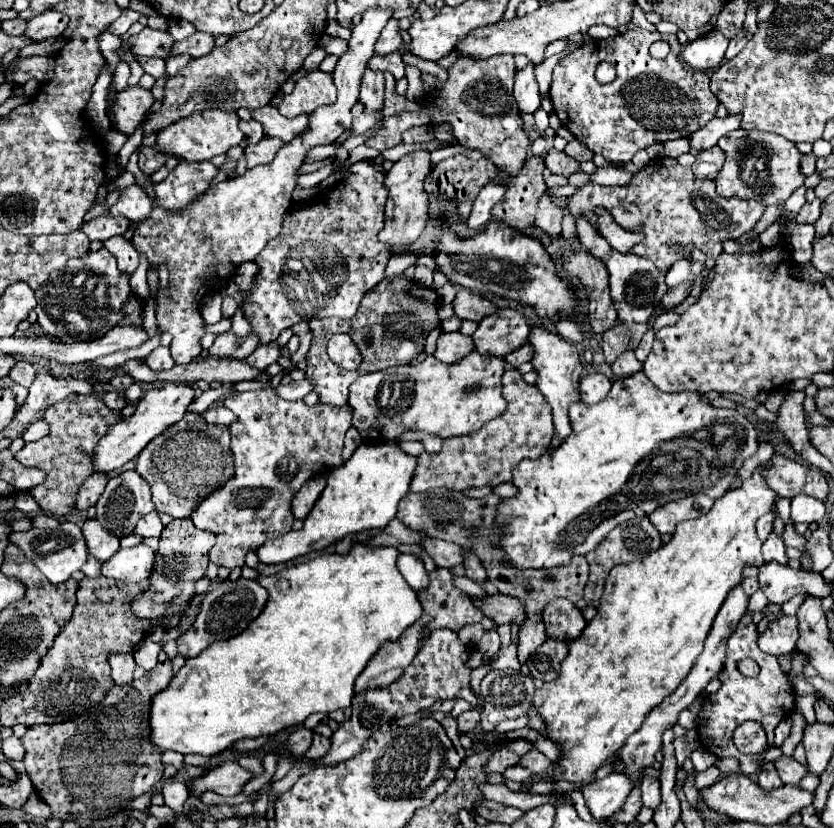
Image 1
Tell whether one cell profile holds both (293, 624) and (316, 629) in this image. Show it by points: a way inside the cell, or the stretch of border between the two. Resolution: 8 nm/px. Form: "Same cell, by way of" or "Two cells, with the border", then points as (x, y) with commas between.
Same cell, by way of (304, 625)

